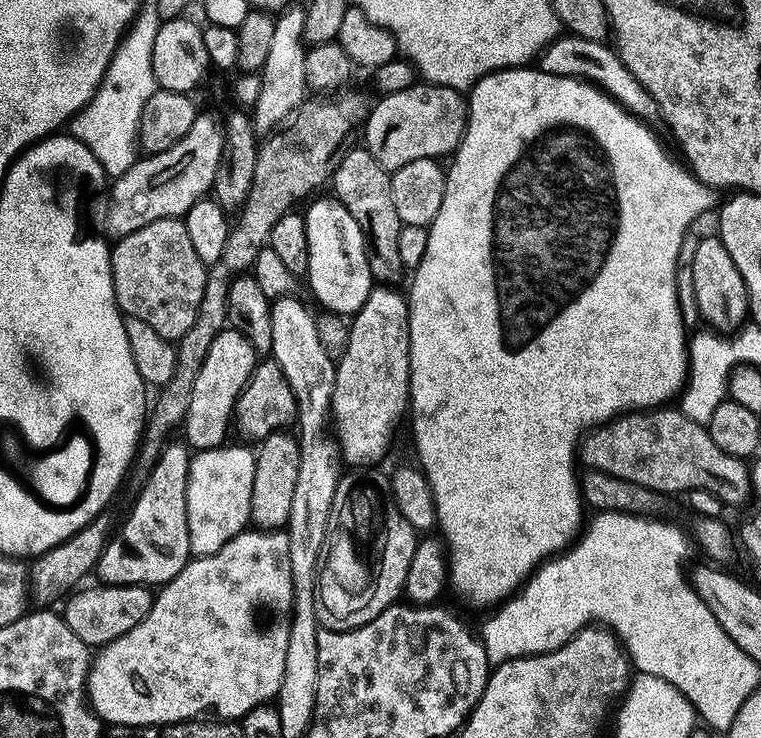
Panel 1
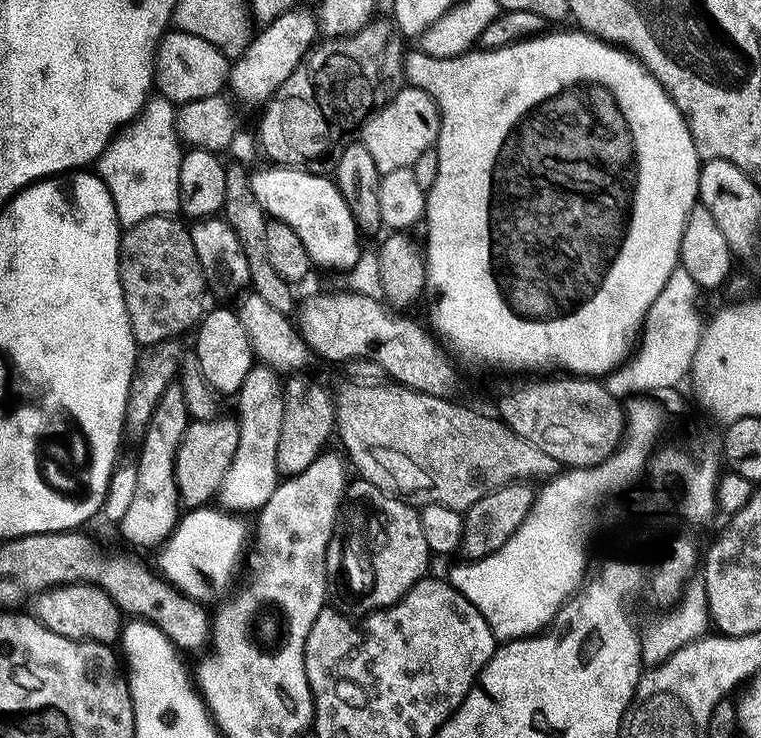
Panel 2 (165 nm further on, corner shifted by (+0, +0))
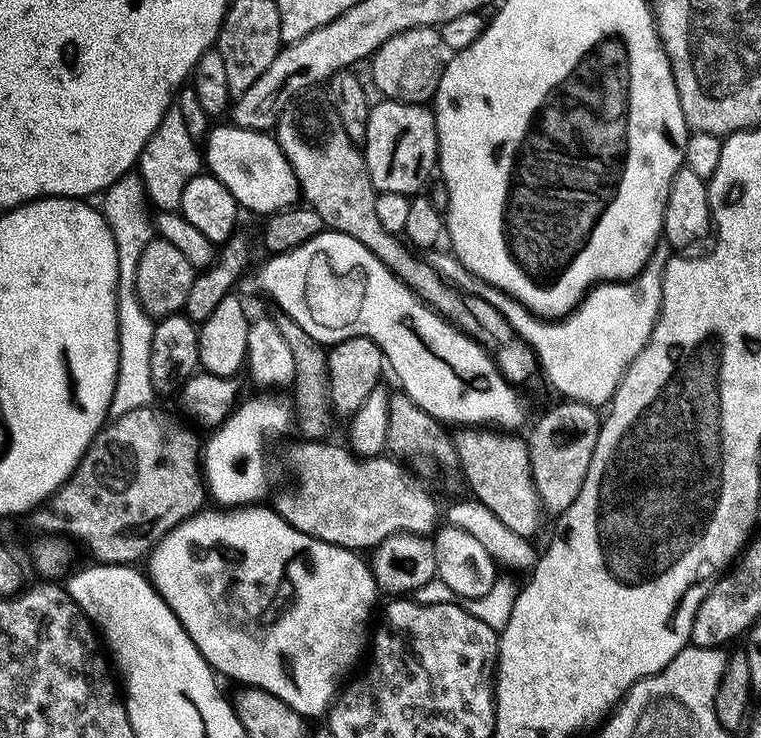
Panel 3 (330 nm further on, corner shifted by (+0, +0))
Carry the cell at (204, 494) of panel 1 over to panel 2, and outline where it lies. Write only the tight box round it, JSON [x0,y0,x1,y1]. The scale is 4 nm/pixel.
[218,367,284,514]

